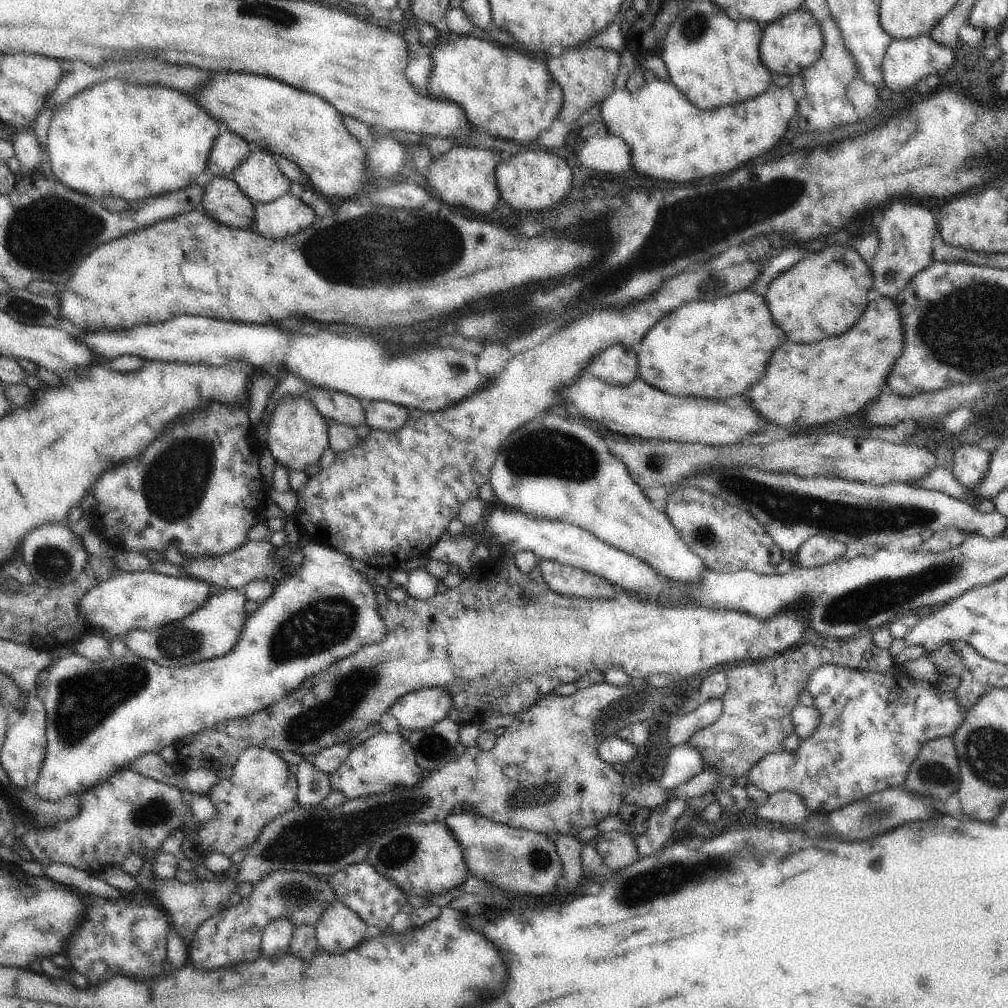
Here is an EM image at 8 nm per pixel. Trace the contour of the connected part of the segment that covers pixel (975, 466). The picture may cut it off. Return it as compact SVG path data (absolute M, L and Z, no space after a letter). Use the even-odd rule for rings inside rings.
M963 446L955 451L952 472L964 488L974 488L985 476L991 453L979 447Z

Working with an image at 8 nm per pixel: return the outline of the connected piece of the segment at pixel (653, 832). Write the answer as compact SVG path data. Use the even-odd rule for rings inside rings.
M669 800L646 816L646 827L637 839L640 858L652 856L672 839L674 823L687 809L687 800Z

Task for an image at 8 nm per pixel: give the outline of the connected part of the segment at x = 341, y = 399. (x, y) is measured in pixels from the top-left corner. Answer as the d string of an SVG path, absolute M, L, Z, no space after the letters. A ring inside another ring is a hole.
M322 390L318 394L316 404L318 404L318 410L322 412L322 416L334 418L338 424L354 426L354 428L366 424L364 408L362 408L360 400L356 400L348 394L342 394L336 390Z

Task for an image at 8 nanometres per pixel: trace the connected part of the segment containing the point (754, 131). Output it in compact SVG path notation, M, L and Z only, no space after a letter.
M656 79L646 83L635 92L628 89L615 89L615 91L599 106L600 116L607 126L610 135L622 138L632 148L632 166L638 174L650 176L652 180L666 180L666 182L694 182L704 176L720 176L728 174L742 164L766 154L776 142L786 134L790 118L797 113L798 107L792 97L791 84L785 88L778 88L771 84L766 92L738 106L726 106L706 112L698 110L677 89L672 82Z

